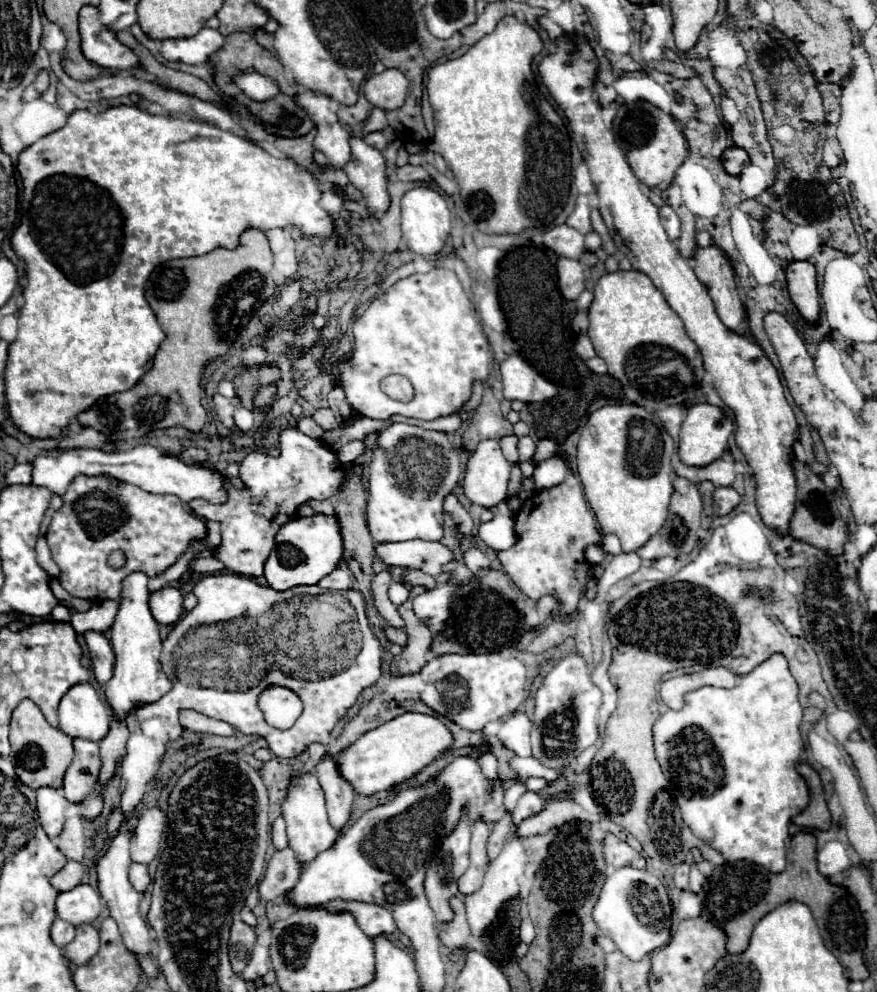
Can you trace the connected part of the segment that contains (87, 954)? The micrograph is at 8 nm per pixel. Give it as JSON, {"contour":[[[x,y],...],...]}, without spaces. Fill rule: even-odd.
{"contour":[[[81,924],[75,930],[75,938],[71,944],[65,946],[65,956],[81,966],[87,964],[91,960],[91,956],[95,956],[95,952],[99,950],[99,930],[93,928],[91,924]]]}

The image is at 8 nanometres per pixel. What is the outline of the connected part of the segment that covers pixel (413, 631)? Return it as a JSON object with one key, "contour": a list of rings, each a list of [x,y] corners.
{"contour":[[[419,586],[411,588],[409,600],[399,606],[399,614],[405,620],[405,630],[409,634],[409,642],[403,648],[403,652],[399,656],[395,656],[395,660],[391,664],[391,672],[393,674],[419,672],[423,662],[425,662],[425,656],[429,654],[429,646],[433,642],[433,634],[427,628],[427,624],[423,624],[423,620],[419,620],[415,616],[415,612],[413,612],[413,598],[417,594],[423,594],[423,592],[427,592],[427,588],[419,588]]]}

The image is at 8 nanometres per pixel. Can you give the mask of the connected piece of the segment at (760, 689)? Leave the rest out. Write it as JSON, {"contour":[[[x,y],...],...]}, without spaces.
{"contour":[[[773,654],[769,660],[761,662],[759,666],[755,666],[749,674],[745,674],[741,678],[741,682],[727,690],[727,688],[713,688],[713,686],[703,686],[695,692],[689,692],[685,696],[685,706],[675,712],[675,710],[667,710],[653,726],[653,738],[655,738],[655,754],[657,760],[663,768],[663,772],[671,778],[671,786],[683,816],[683,822],[691,828],[691,832],[701,838],[703,842],[707,842],[711,848],[715,848],[717,852],[723,854],[723,858],[727,862],[737,862],[737,860],[749,860],[755,864],[765,866],[769,872],[783,872],[785,868],[785,850],[787,850],[787,840],[789,840],[789,822],[795,814],[799,814],[807,802],[809,802],[809,790],[807,784],[803,780],[803,776],[795,770],[795,764],[799,762],[799,754],[803,750],[803,738],[801,738],[801,722],[803,722],[803,708],[799,704],[799,690],[797,690],[797,682],[789,672],[789,664],[787,658],[783,654]]]}

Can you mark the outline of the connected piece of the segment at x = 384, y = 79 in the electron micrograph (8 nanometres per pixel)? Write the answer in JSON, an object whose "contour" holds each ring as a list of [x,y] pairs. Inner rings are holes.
{"contour":[[[385,70],[365,82],[363,94],[375,108],[397,110],[405,102],[407,78],[399,70]]]}

